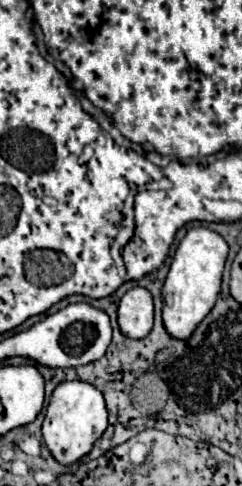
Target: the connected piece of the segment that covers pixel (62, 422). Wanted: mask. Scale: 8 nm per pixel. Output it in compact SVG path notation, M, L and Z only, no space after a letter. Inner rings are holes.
M86 381L58 383L46 409L46 417L42 423L42 437L46 447L60 463L72 465L74 461L84 457L92 449L94 441L106 431L106 427L108 427L108 409L100 389L96 389L92 383Z

